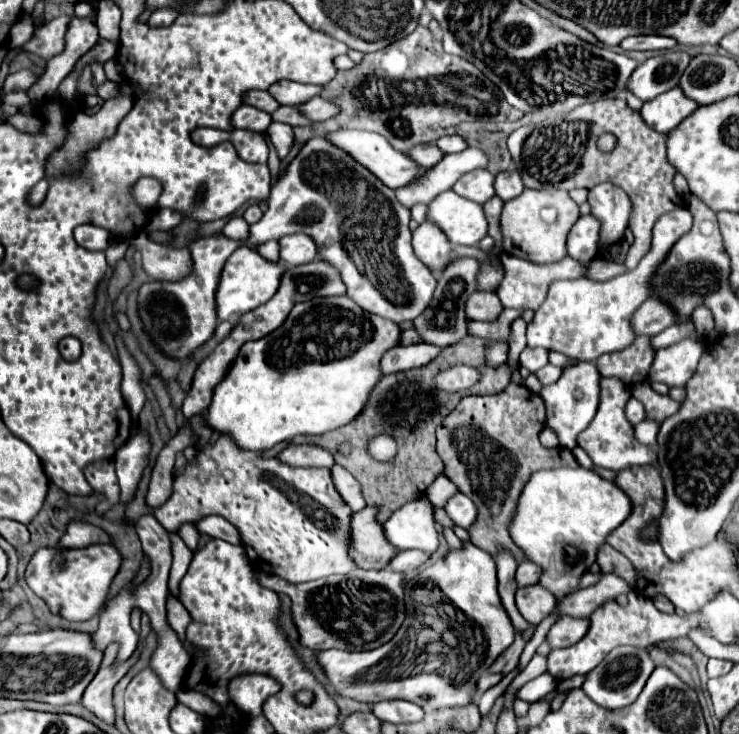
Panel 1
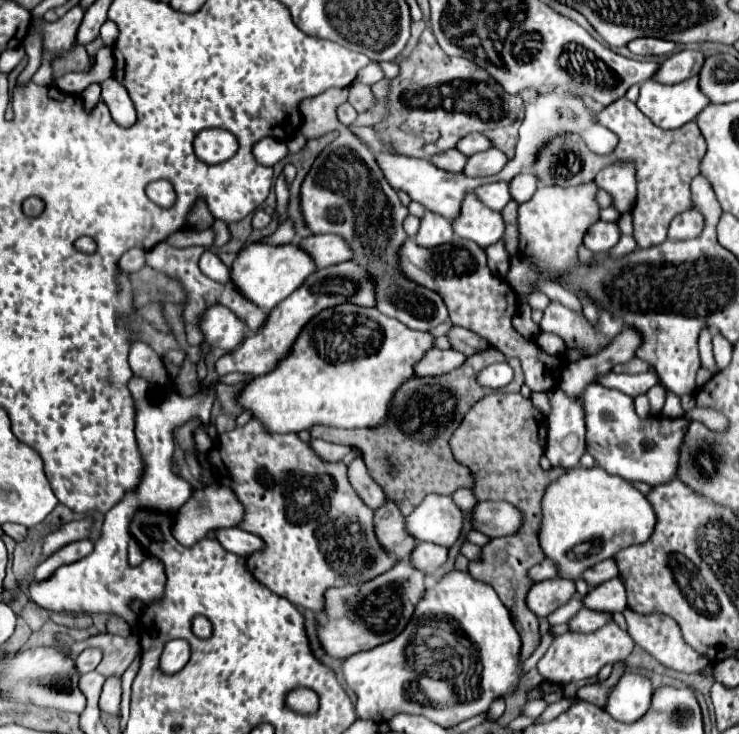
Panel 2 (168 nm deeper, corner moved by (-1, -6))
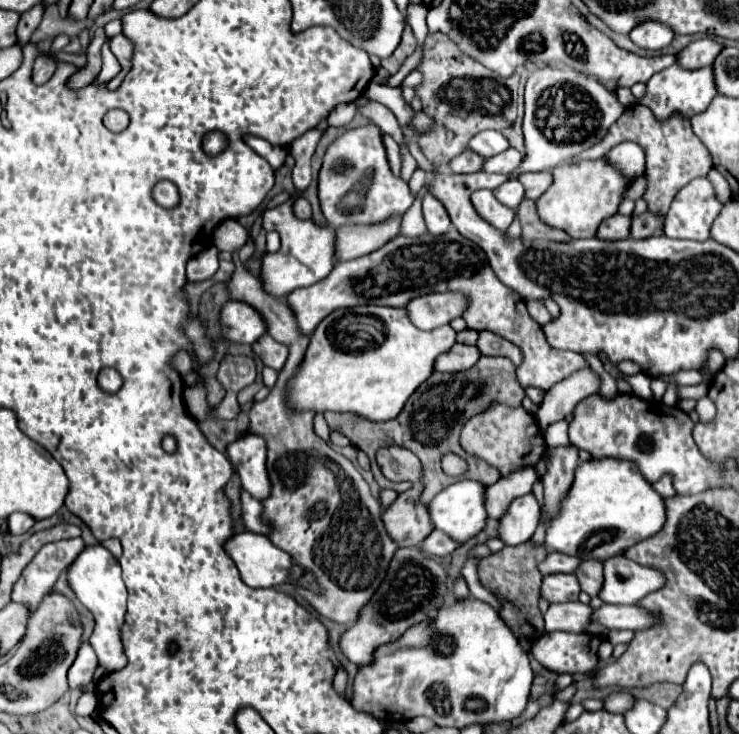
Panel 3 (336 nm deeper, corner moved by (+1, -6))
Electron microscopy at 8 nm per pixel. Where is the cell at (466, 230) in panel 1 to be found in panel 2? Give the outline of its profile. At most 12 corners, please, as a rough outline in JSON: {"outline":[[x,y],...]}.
{"outline":[[467,193],[457,237],[471,239],[485,249],[503,237],[499,211]]}

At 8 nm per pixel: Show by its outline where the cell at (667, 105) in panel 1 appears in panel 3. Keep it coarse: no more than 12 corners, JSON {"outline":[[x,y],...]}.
{"outline":[[711,67],[655,73],[643,99],[619,89],[625,105],[645,103],[657,121],[705,111],[715,95]]}

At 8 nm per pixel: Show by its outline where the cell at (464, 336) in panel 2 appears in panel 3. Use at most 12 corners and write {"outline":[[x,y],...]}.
{"outline":[[481,331],[477,347],[483,355],[503,355],[515,365],[521,351],[507,339]]}

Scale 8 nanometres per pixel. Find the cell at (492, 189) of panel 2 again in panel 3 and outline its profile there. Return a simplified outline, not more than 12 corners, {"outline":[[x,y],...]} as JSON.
{"outline":[[509,179],[493,189],[497,201],[515,209],[523,201],[523,185]]}

